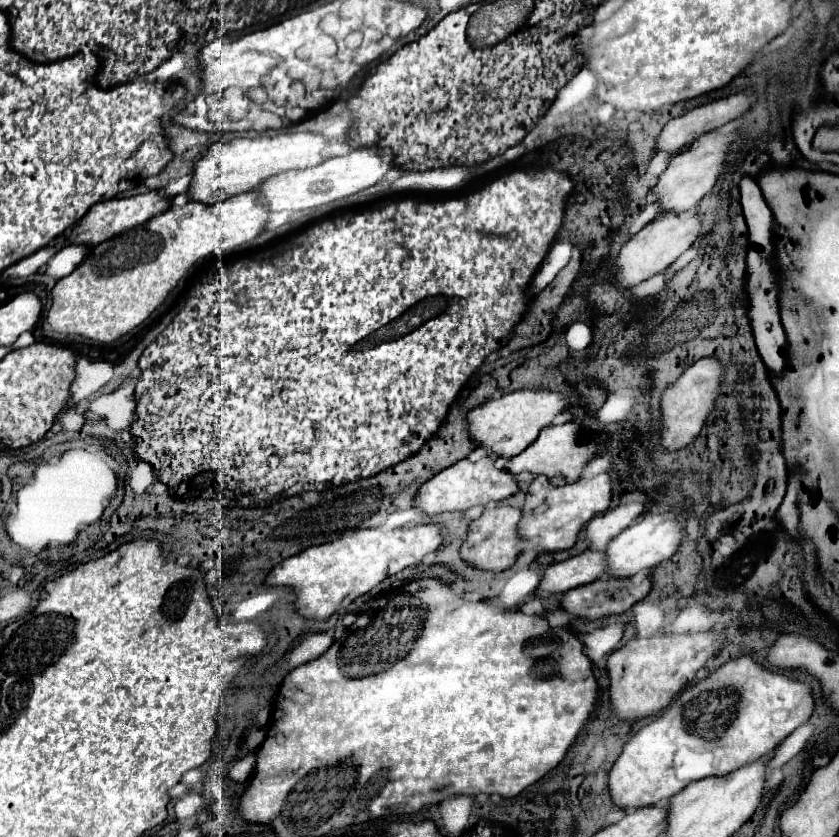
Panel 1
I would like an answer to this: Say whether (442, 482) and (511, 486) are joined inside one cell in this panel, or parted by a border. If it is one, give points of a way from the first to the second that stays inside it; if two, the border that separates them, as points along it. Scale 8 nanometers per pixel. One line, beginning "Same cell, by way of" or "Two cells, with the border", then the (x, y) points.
Same cell, by way of (478, 492)

